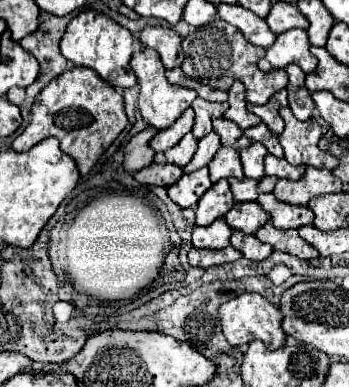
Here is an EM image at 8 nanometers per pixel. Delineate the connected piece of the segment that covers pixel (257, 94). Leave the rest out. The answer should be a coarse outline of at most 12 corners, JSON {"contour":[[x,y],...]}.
{"contour":[[220,18],[182,40],[186,76],[218,90],[234,80],[266,104],[288,86],[260,72],[266,50]]}

